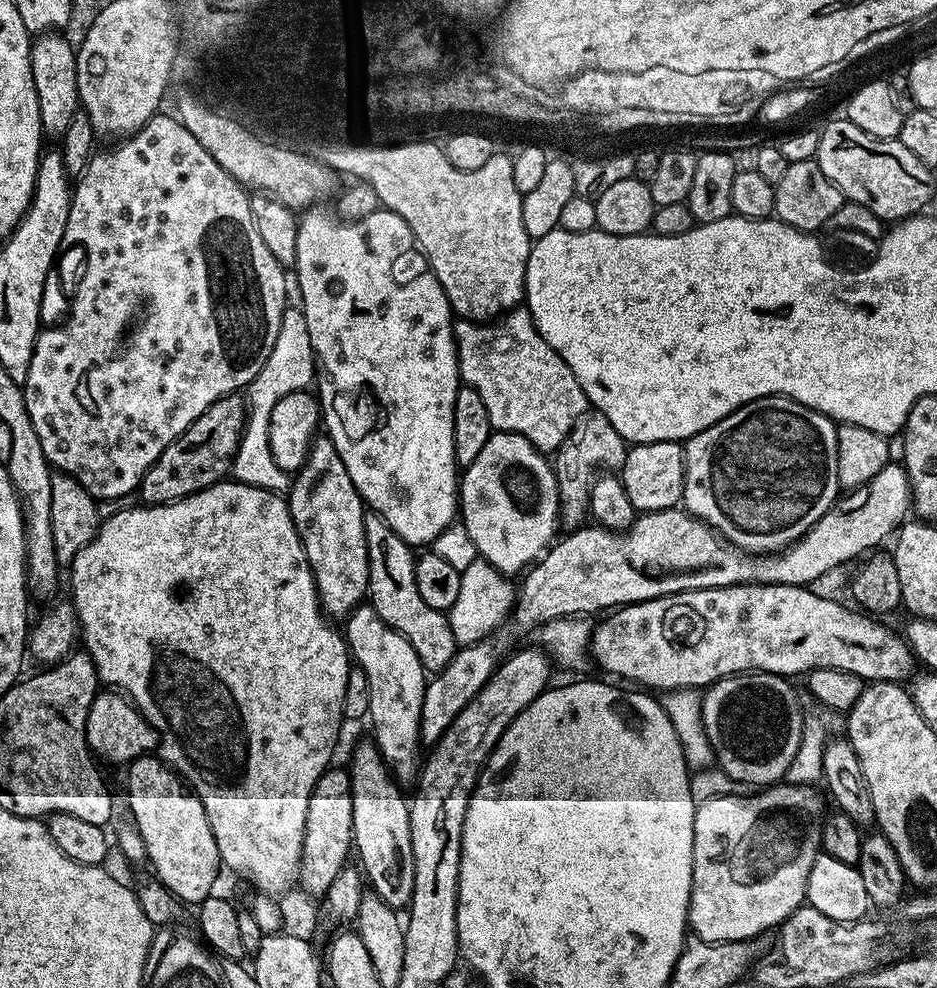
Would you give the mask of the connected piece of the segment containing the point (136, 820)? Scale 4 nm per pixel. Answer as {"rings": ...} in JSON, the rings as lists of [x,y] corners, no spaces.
{"rings":[[[159,755],[139,756],[127,765],[126,772],[130,818],[142,834],[142,842],[146,842],[147,863],[156,871],[155,879],[185,905],[199,906],[207,896],[213,895],[212,887],[222,873],[218,842],[214,842],[202,802]]]}

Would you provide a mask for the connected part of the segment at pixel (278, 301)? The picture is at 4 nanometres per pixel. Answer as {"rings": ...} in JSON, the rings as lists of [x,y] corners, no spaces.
{"rings":[[[164,115],[151,116],[139,130],[132,133],[130,138],[124,138],[113,143],[116,145],[113,148],[106,149],[105,152],[97,151],[90,158],[84,173],[75,181],[72,189],[72,201],[70,202],[70,214],[66,218],[63,247],[65,249],[72,248],[77,244],[84,251],[84,273],[80,276],[80,285],[76,288],[76,297],[72,300],[72,309],[68,312],[68,321],[61,328],[45,327],[37,336],[34,354],[30,358],[30,374],[26,374],[26,382],[22,385],[26,414],[30,414],[30,422],[34,424],[34,431],[38,434],[38,442],[42,442],[42,454],[46,454],[48,463],[52,465],[56,472],[65,472],[67,476],[72,476],[90,495],[95,496],[97,501],[100,502],[106,500],[119,501],[120,496],[128,496],[131,492],[133,495],[139,489],[142,478],[150,470],[150,466],[154,466],[154,462],[160,457],[162,450],[166,450],[166,446],[170,446],[170,442],[177,440],[211,404],[218,402],[218,398],[231,396],[247,389],[252,379],[258,374],[258,370],[262,370],[266,358],[270,358],[270,350],[274,350],[274,338],[278,338],[278,330],[284,317],[286,307],[284,299],[288,296],[288,284],[290,288],[289,277],[288,280],[284,277],[285,265],[279,264],[274,258],[274,254],[270,254],[270,250],[266,250],[266,246],[258,234],[258,226],[254,226],[254,218],[250,214],[249,193],[229,172],[222,170],[222,166],[218,166],[218,162],[214,162],[214,158],[210,158],[210,154],[206,154],[206,150],[202,150],[202,146],[198,146],[198,138],[194,138],[194,134],[190,134],[190,130],[186,130],[186,126],[182,126],[182,122],[176,119],[175,115]]]}

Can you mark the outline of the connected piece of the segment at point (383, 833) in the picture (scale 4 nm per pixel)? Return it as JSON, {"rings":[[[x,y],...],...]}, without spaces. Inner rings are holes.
{"rings":[[[375,743],[360,744],[352,752],[352,797],[354,798],[354,830],[352,843],[355,855],[360,855],[358,861],[371,891],[382,898],[391,908],[407,909],[414,894],[414,850],[410,834],[409,801],[403,796],[401,785],[394,779],[389,767],[384,763],[384,757]]]}

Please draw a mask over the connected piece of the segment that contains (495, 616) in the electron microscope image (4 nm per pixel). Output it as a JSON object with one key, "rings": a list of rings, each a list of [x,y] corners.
{"rings":[[[473,558],[468,565],[463,565],[458,582],[458,598],[446,613],[457,645],[478,643],[505,623],[514,603],[512,583],[509,577],[485,560]]]}

